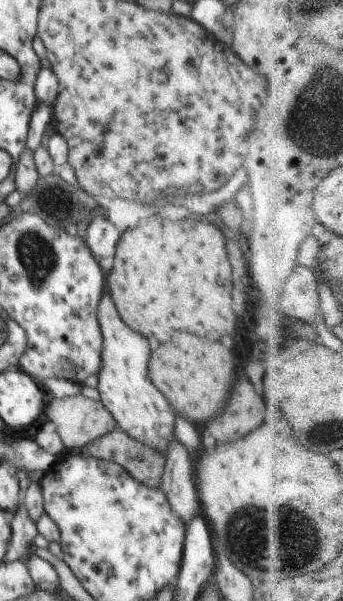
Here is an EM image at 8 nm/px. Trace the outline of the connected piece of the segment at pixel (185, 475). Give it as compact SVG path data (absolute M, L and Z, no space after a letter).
M173 437L169 442L160 489L165 493L173 514L186 526L201 516L202 510L194 472L193 457Z

